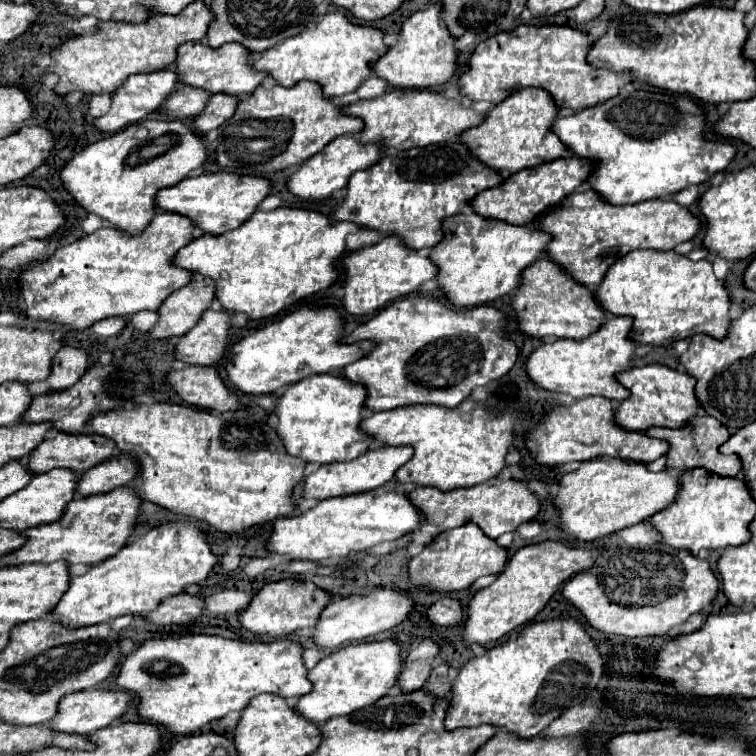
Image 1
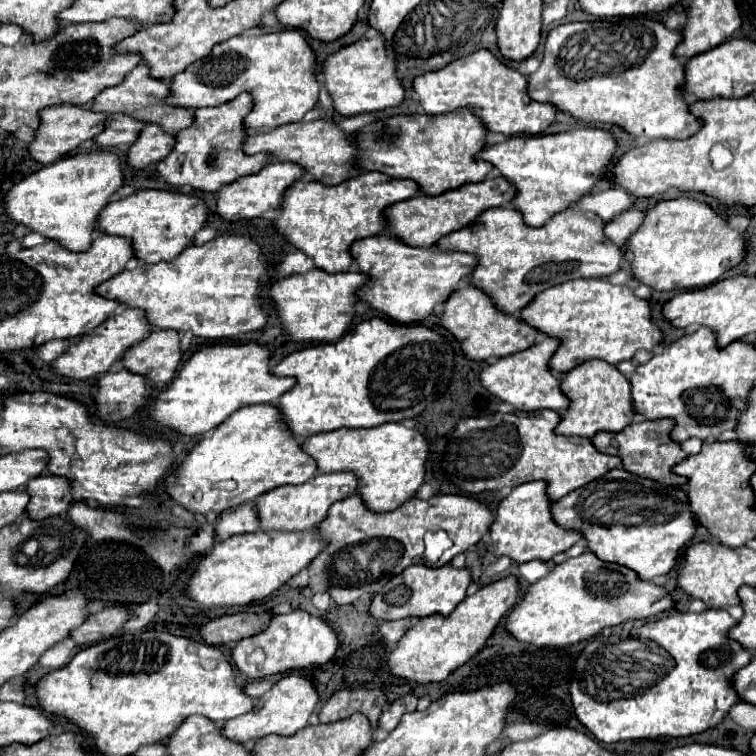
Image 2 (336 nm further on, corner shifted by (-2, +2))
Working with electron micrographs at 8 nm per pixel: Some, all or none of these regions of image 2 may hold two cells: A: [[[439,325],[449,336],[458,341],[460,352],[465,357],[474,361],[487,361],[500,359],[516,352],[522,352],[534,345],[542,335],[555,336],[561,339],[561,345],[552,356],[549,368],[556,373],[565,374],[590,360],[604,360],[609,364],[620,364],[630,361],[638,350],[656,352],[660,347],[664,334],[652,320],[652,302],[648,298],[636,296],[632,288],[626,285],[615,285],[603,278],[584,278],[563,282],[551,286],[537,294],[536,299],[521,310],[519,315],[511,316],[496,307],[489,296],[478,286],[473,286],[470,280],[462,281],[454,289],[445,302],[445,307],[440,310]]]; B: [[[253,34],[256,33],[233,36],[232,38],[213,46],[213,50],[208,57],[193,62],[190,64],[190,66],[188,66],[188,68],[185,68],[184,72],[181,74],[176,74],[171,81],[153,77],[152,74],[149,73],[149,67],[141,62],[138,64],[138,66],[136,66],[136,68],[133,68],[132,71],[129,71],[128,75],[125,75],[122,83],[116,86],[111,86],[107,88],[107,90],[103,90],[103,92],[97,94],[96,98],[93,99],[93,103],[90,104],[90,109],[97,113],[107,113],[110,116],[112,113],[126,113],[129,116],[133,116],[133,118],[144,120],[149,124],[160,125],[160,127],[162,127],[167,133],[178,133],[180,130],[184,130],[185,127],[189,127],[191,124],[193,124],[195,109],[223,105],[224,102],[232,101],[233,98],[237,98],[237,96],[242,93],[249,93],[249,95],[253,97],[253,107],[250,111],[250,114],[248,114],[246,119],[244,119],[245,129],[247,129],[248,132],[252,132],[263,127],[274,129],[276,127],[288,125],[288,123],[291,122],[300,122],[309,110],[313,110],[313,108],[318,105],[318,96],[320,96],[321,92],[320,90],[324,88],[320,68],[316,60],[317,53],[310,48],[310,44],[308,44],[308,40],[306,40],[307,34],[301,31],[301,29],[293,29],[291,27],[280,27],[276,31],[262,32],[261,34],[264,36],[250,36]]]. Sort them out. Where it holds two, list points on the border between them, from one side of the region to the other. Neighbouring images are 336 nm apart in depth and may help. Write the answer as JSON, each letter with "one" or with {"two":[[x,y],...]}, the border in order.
{"A":{"two":[[518,316],[531,325],[543,334]]},"B":{"two":[[171,81],[170,93],[166,101],[172,105],[186,106],[194,109]]}}

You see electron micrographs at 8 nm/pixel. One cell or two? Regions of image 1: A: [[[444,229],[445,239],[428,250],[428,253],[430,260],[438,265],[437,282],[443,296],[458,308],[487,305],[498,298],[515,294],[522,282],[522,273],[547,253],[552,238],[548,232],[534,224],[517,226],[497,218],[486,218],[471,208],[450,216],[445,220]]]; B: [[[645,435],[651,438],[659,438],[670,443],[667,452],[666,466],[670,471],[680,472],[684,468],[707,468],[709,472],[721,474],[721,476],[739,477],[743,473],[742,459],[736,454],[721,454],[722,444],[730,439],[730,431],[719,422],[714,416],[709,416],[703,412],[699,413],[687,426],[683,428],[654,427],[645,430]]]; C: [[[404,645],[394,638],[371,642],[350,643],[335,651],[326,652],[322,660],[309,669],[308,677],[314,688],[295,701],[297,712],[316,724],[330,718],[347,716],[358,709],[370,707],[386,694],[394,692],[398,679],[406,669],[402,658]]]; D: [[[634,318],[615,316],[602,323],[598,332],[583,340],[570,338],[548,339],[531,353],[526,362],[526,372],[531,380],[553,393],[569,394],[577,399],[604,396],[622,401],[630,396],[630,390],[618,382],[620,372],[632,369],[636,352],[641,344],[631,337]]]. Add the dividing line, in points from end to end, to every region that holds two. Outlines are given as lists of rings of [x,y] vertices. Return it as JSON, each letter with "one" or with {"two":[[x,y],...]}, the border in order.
{"A":"one","B":"one","C":"one","D":"one"}

